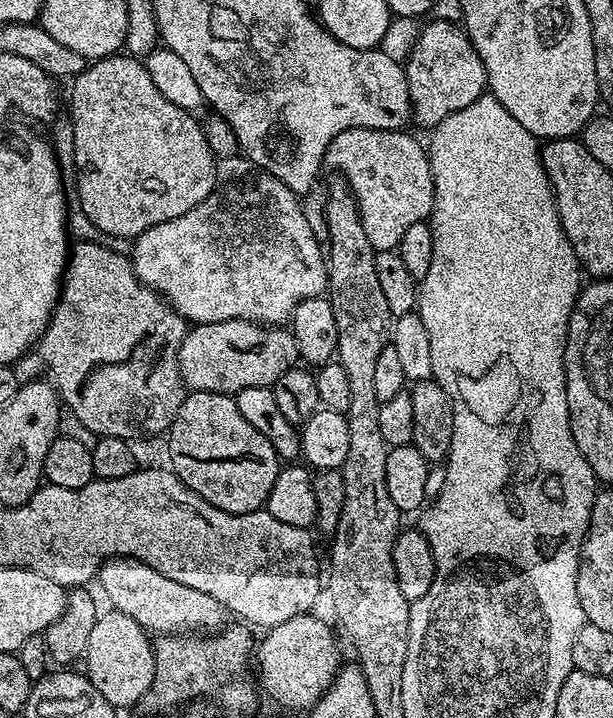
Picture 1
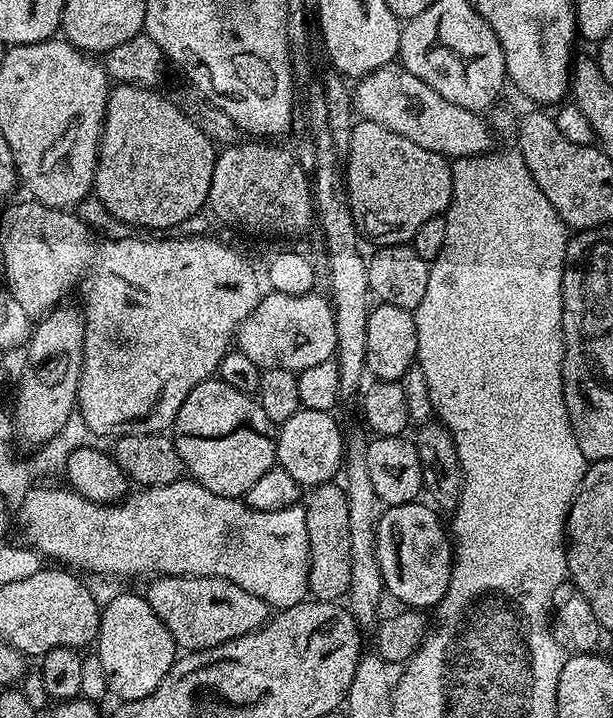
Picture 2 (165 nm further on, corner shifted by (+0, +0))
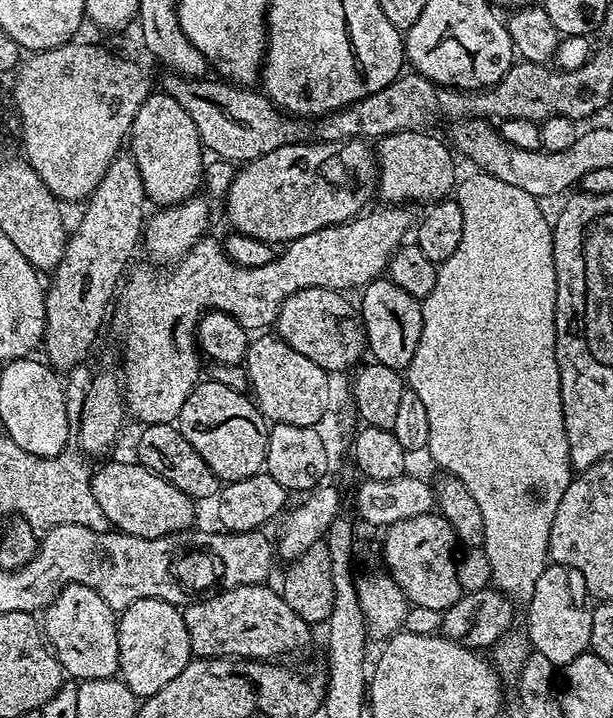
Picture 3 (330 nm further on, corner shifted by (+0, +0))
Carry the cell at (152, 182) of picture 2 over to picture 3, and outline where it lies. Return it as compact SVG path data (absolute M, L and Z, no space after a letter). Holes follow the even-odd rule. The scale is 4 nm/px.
M163 90L153 91L142 102L132 123L130 154L142 174L144 195L156 206L180 204L193 199L201 191L206 165L206 149L200 143L194 118L178 106L178 102Z

